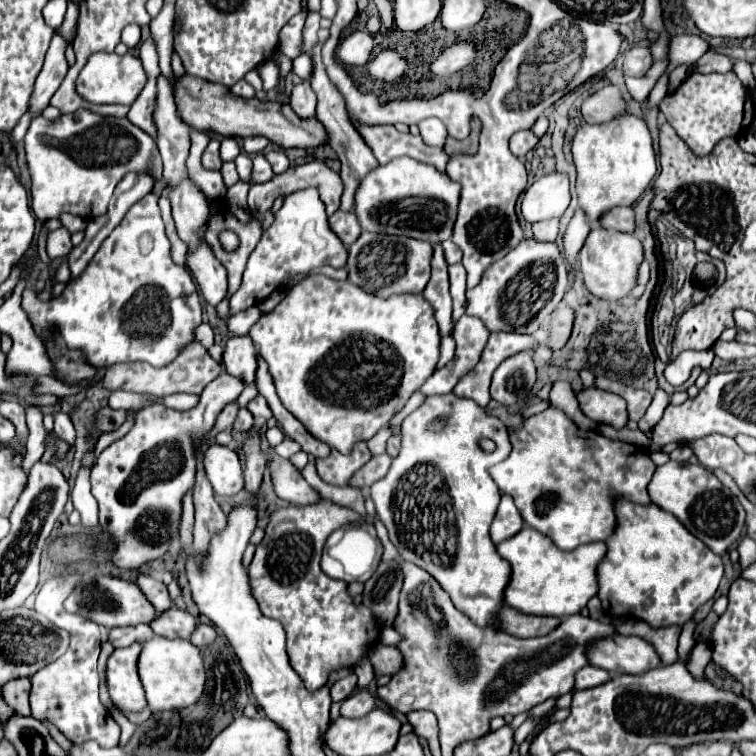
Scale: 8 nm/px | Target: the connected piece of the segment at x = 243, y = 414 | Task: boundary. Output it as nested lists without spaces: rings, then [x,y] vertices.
[[[244,408],[244,410],[238,410],[238,416],[236,416],[236,420],[234,420],[234,426],[232,426],[232,430],[234,432],[248,432],[252,428],[252,416],[250,416],[250,412]]]

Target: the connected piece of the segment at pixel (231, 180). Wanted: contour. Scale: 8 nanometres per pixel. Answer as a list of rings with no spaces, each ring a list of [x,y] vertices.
[[[224,162],[222,168],[220,168],[220,172],[222,172],[222,178],[224,178],[224,186],[226,186],[226,188],[230,188],[232,184],[236,184],[236,182],[240,180],[234,162]]]

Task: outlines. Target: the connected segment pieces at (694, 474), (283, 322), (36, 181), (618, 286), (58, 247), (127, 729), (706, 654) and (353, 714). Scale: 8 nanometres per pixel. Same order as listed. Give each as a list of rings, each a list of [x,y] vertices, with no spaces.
[[[666,462],[664,466],[658,466],[652,482],[648,484],[650,500],[660,506],[662,510],[674,514],[696,538],[700,538],[714,554],[724,556],[728,548],[738,542],[746,512],[738,498],[730,492],[730,488],[722,486],[722,482],[704,466],[698,464],[682,464],[680,462]]]
[[[308,276],[306,280],[302,280],[298,286],[294,286],[286,298],[268,314],[262,314],[260,320],[254,324],[254,328],[250,330],[250,338],[254,340],[254,344],[258,346],[260,356],[268,362],[270,366],[270,374],[274,378],[276,384],[276,392],[284,404],[284,408],[288,408],[306,428],[310,434],[314,434],[316,438],[324,440],[328,446],[340,450],[340,452],[350,452],[350,448],[358,442],[358,440],[370,440],[382,426],[386,426],[390,422],[390,418],[394,414],[398,414],[404,404],[408,402],[408,398],[426,382],[426,378],[434,372],[436,362],[438,362],[438,348],[440,348],[440,332],[438,332],[438,324],[434,320],[434,312],[430,308],[430,304],[422,298],[422,296],[410,296],[410,294],[402,294],[402,296],[390,296],[386,300],[378,298],[378,296],[370,296],[366,292],[362,292],[362,288],[350,284],[348,280],[340,282],[340,280],[332,280],[326,276]]]
[[[78,110],[74,114],[64,114],[58,120],[46,124],[46,120],[34,118],[30,122],[30,128],[24,136],[26,144],[26,160],[28,170],[32,178],[32,210],[38,220],[46,222],[52,218],[58,218],[62,212],[76,214],[84,220],[102,216],[108,208],[108,202],[112,198],[114,186],[124,178],[126,172],[150,172],[158,180],[162,178],[162,160],[156,148],[156,142],[152,136],[142,132],[140,128],[134,128],[128,118],[104,118],[90,110]]]
[[[602,226],[592,228],[584,248],[580,250],[580,272],[582,272],[586,288],[594,296],[602,300],[610,300],[610,302],[618,302],[634,290],[638,268],[642,262],[644,262],[644,248],[634,234],[610,232]]]
[[[58,228],[58,230],[52,230],[48,234],[48,256],[50,258],[58,258],[58,256],[64,256],[72,250],[72,242],[70,242],[70,232],[66,228]]]
[[[114,714],[114,718],[116,718],[116,722],[120,724],[120,728],[122,728],[122,738],[120,738],[120,746],[124,748],[128,742],[130,742],[130,738],[132,738],[132,734],[134,734],[134,724],[132,722],[128,722],[122,714]]]
[[[698,642],[688,660],[688,670],[694,676],[704,676],[704,668],[710,662],[710,658],[712,658],[712,646],[708,642]]]
[[[358,690],[356,694],[348,696],[344,702],[342,702],[342,708],[340,708],[340,714],[344,718],[362,718],[366,716],[372,708],[376,706],[376,698],[366,690]]]

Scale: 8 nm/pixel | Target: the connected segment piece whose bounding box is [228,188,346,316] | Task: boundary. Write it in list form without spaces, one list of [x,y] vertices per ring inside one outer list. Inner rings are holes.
[[[304,188],[304,190],[292,192],[284,198],[284,204],[276,212],[272,226],[262,234],[258,246],[250,254],[242,284],[228,298],[230,316],[234,316],[250,306],[260,304],[278,286],[282,286],[290,276],[308,274],[312,268],[318,268],[324,264],[342,268],[346,264],[346,248],[342,246],[338,236],[334,236],[334,232],[328,226],[324,204],[318,196],[318,190]]]

